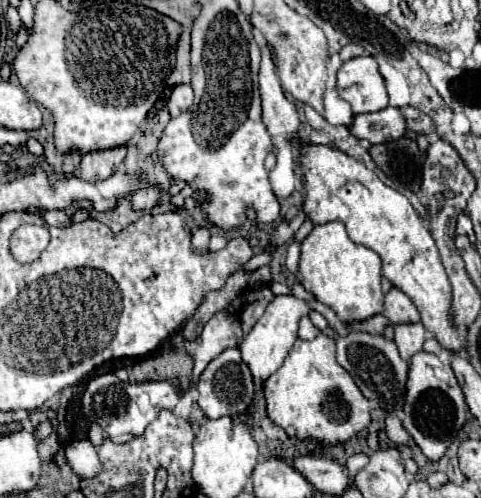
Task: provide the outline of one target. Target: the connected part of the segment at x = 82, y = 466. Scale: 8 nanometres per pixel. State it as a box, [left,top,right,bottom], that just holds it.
[64,439,102,479]

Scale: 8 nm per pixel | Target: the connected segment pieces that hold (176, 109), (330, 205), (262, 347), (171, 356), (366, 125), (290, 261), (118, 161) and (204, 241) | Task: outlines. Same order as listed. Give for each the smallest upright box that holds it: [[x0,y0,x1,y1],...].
[[166,85,194,117],[296,143,462,351],[240,295,310,381],[132,351,192,393],[348,107,406,143],[286,243,300,273],[76,147,126,183],[192,227,210,253]]

